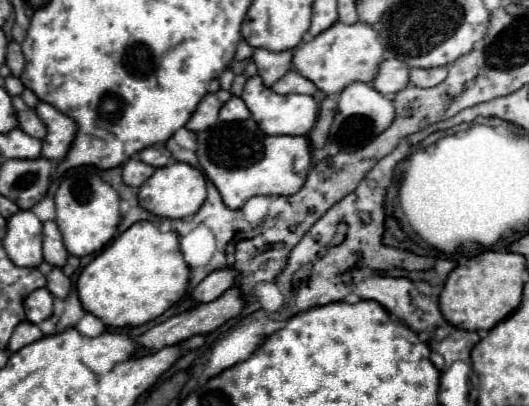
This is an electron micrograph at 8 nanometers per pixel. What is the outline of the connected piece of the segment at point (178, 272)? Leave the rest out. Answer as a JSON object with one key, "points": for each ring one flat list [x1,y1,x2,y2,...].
{"points":[[149,221,133,223,125,233,121,233,111,245,107,245,79,275,77,293,81,295,81,303,85,311,99,317,109,327,139,327,147,321,159,317,173,303,177,303,189,285,189,265,185,263,179,247,179,235,175,231,159,231]]}

